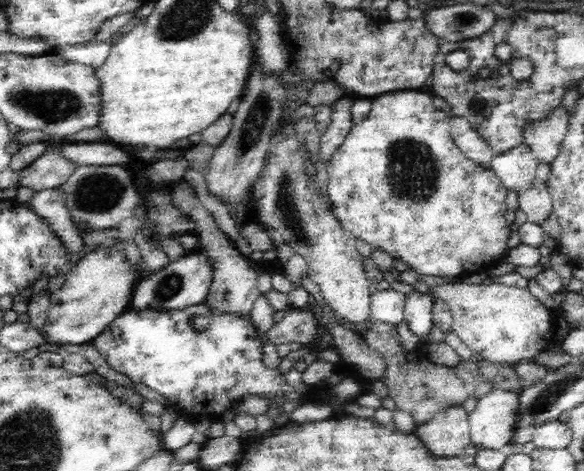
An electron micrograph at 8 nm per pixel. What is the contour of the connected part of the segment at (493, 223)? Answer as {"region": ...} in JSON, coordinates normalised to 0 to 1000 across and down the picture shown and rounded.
{"region":[[[687,191],[659,195],[635,210],[635,236],[632,244],[599,272],[598,282],[575,325],[562,342],[560,410],[568,431],[568,448],[584,471],[594,501],[608,507],[622,507],[640,524],[666,537],[680,554],[693,554],[702,571],[709,571],[719,584],[747,584],[769,588],[791,588],[803,575],[842,571],[860,554],[863,537],[870,529],[870,507],[880,482],[865,471],[868,431],[865,418],[870,401],[861,397],[858,382],[839,357],[829,357],[796,331],[777,304],[772,287],[772,244],[752,234],[741,221],[738,195],[717,195],[716,191]]]}

